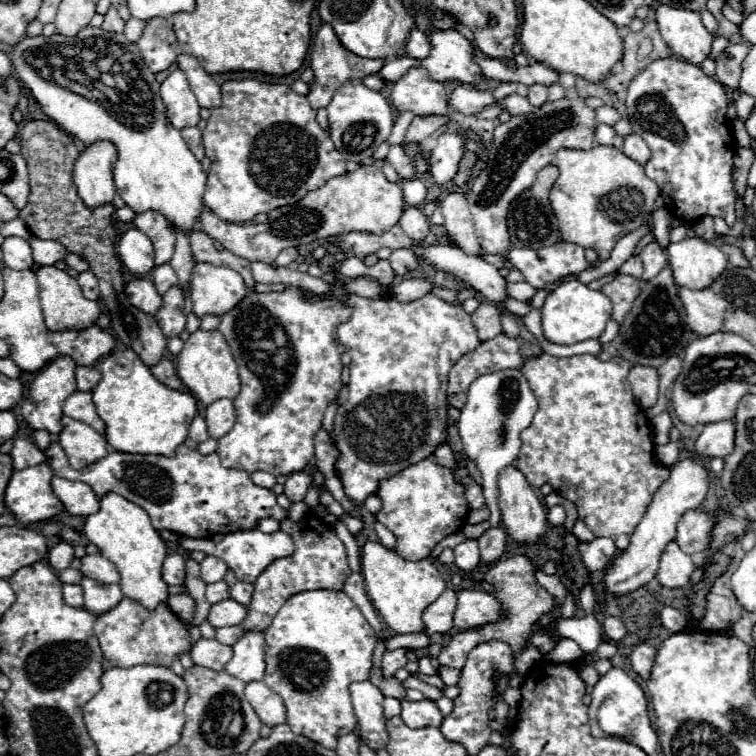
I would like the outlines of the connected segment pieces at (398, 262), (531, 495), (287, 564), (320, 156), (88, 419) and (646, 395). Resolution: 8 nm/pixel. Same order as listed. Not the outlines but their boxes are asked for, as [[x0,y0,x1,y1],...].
[[389,248,419,276],[499,466,547,544],[243,512,351,630],[203,78,347,222],[63,390,105,434],[629,366,659,408]]

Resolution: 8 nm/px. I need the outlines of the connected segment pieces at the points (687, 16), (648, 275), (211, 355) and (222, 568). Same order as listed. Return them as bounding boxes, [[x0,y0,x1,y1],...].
[[655,4,713,64],[641,240,667,280],[175,330,241,406],[199,556,227,584]]

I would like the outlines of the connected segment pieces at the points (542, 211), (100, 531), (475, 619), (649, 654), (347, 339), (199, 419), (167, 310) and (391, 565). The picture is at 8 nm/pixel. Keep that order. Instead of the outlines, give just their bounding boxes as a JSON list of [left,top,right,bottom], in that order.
[[507,166,561,248],[83,492,167,610],[453,590,501,630],[631,644,657,678],[335,294,481,502],[189,416,209,442],[155,286,185,338],[361,542,445,634]]

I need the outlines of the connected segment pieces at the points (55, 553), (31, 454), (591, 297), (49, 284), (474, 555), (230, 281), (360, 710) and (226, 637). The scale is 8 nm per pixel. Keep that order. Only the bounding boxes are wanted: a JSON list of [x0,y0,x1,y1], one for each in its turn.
[[47,542,75,572],[9,436,47,470],[541,280,611,344],[37,266,101,330],[453,540,479,572],[191,264,247,316],[349,680,389,750],[215,626,243,646]]

